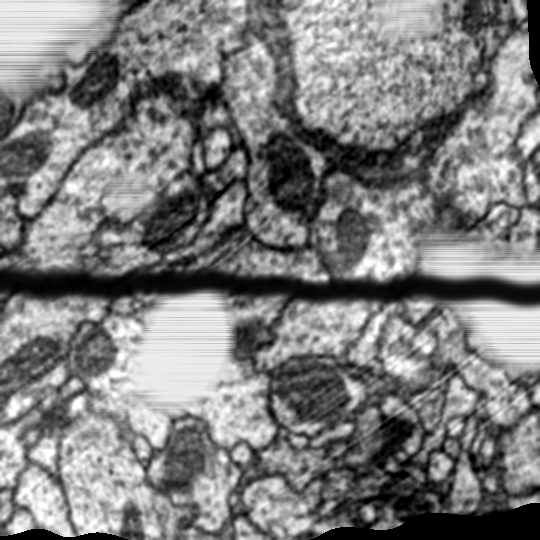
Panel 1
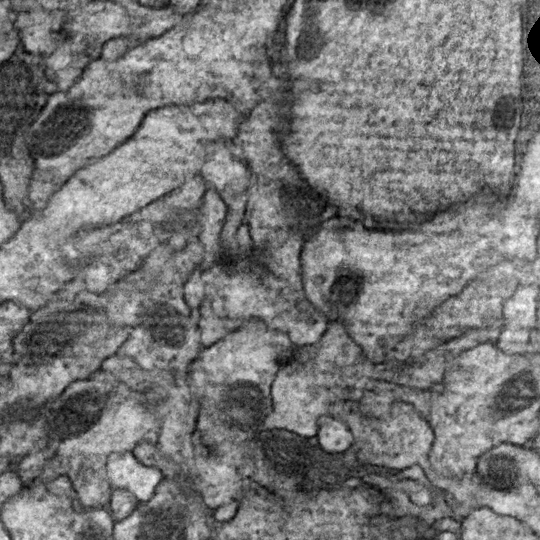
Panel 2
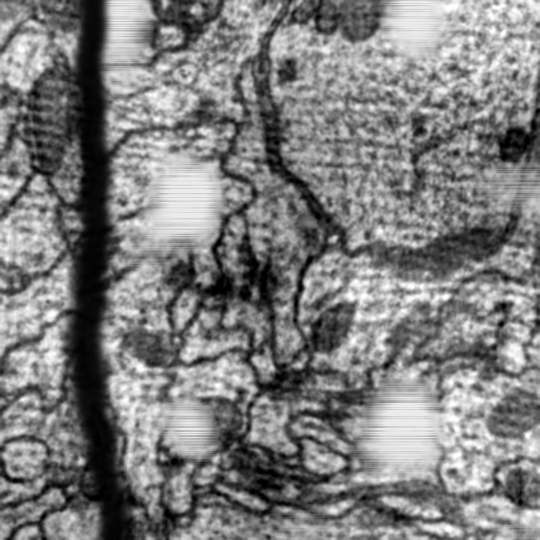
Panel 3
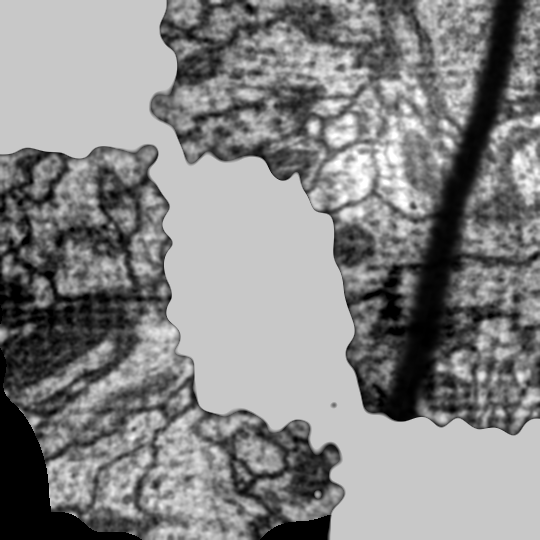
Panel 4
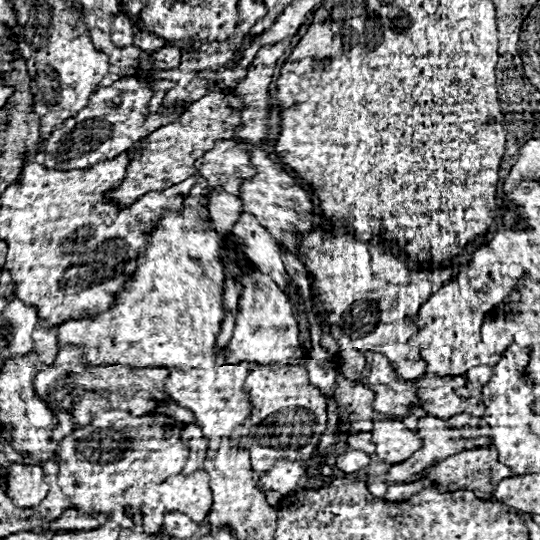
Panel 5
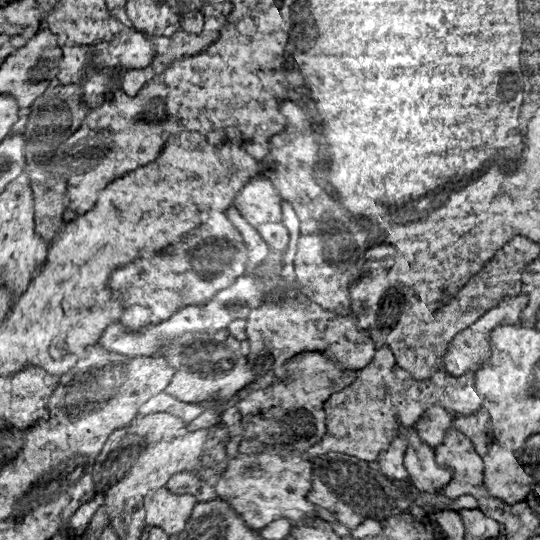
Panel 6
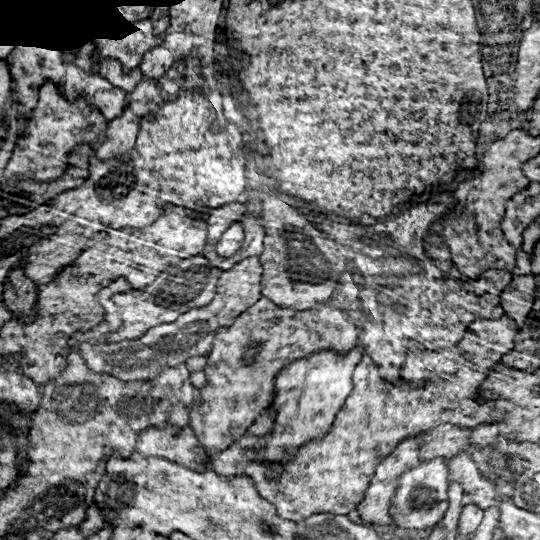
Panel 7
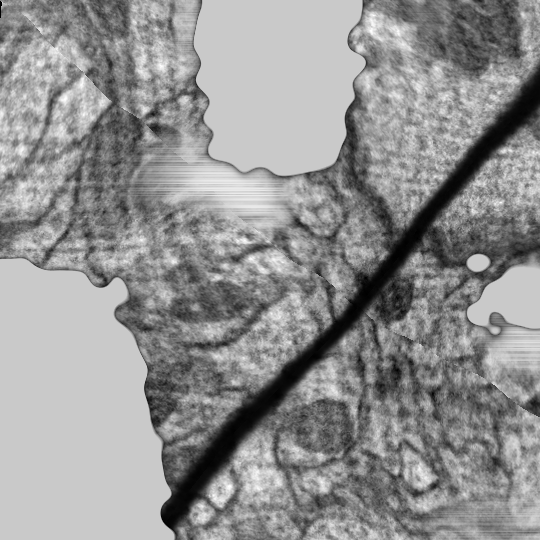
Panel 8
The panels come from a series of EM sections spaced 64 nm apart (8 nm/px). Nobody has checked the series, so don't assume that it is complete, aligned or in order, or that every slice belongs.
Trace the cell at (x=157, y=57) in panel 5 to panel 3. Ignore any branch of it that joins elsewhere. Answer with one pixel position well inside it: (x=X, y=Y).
(x=173, y=35)

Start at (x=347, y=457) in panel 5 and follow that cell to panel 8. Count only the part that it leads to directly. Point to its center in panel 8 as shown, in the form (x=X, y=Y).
(x=476, y=476)

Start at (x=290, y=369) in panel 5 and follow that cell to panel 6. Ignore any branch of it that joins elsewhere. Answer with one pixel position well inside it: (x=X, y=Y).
(x=272, y=405)

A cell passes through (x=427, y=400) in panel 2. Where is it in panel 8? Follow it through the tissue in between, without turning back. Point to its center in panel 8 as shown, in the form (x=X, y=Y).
(x=463, y=424)

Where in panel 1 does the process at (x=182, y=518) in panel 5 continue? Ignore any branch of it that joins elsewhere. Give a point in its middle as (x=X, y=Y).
(x=143, y=449)

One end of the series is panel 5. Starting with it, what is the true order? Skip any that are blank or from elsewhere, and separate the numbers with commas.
5, 8, 3, 2, 6, 1, 7, 4

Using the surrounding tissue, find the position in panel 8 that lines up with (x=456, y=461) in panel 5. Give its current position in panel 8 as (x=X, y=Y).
(x=471, y=507)

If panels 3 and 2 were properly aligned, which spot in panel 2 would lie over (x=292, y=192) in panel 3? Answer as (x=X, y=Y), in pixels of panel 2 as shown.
(x=284, y=176)

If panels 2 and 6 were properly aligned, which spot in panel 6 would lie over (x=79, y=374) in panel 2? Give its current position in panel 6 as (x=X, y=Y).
(x=117, y=424)

